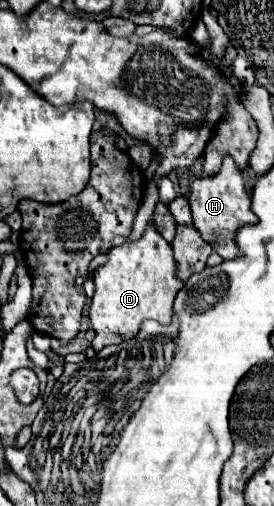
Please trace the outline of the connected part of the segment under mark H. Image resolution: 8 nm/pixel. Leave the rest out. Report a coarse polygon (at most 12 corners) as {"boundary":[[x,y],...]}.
{"boundary":[[230,156],[190,184],[194,228],[224,260],[258,218]]}

